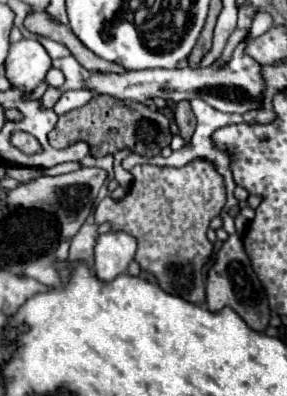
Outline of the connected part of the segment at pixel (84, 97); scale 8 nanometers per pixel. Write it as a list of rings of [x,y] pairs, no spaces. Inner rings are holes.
[[[80,88],[80,90],[72,90],[72,92],[64,92],[62,98],[56,102],[54,112],[56,114],[64,114],[68,110],[80,108],[84,104],[88,104],[94,98],[94,92],[90,88]]]

